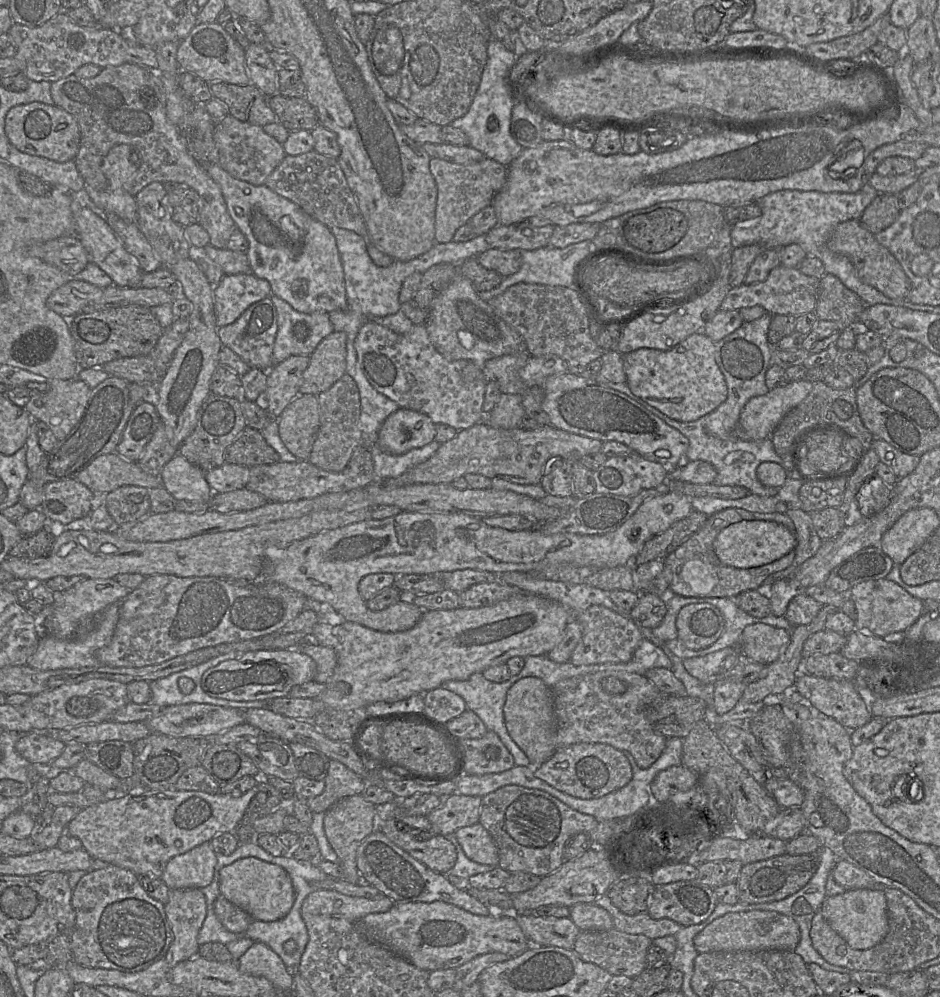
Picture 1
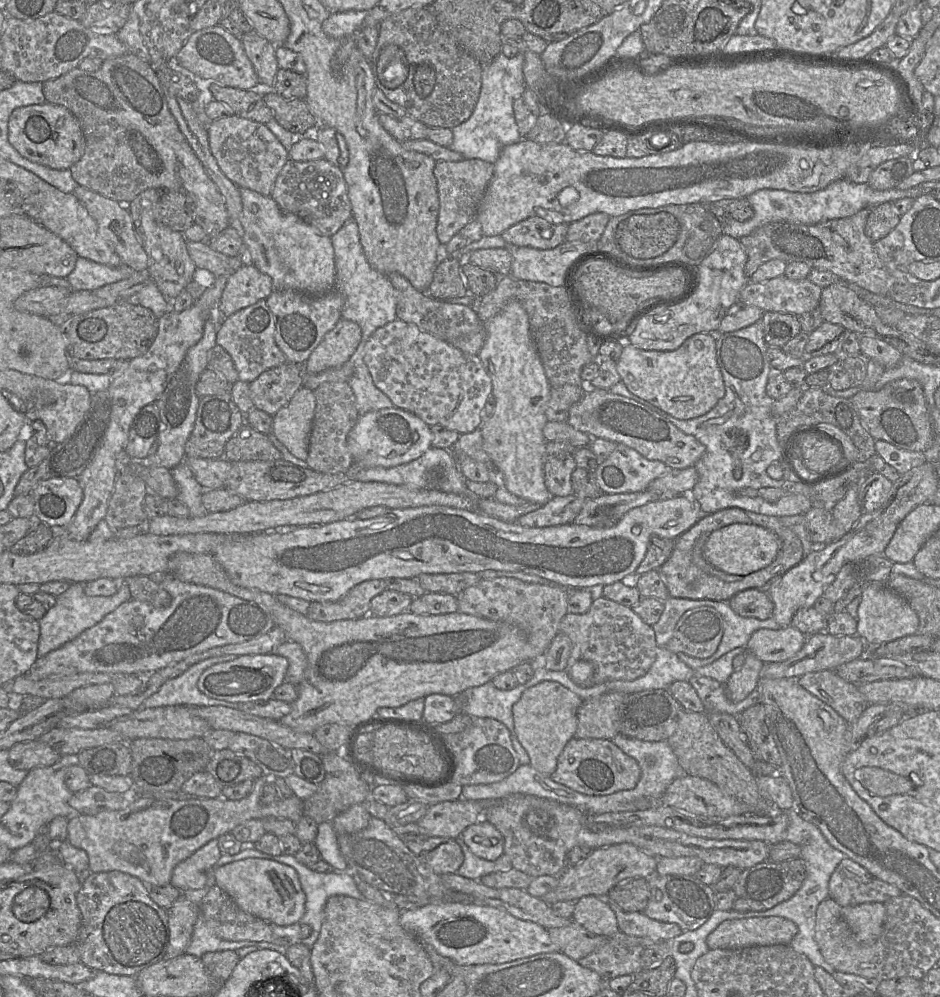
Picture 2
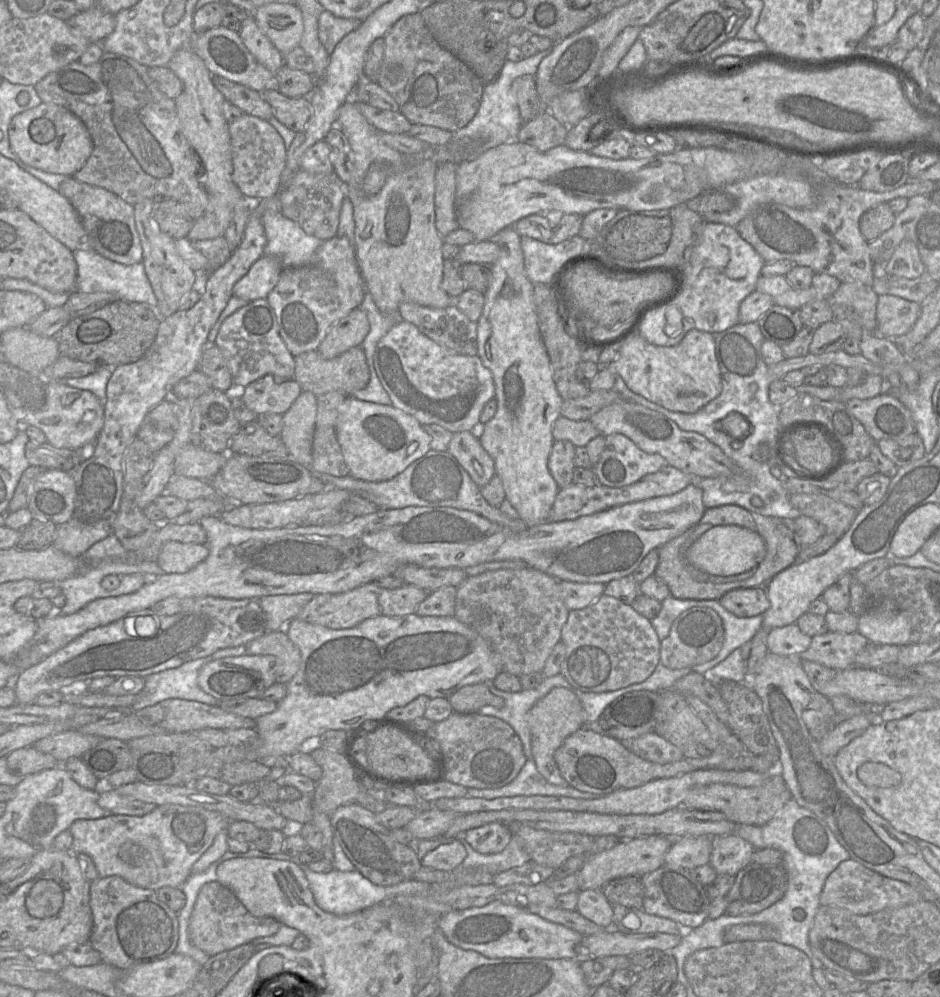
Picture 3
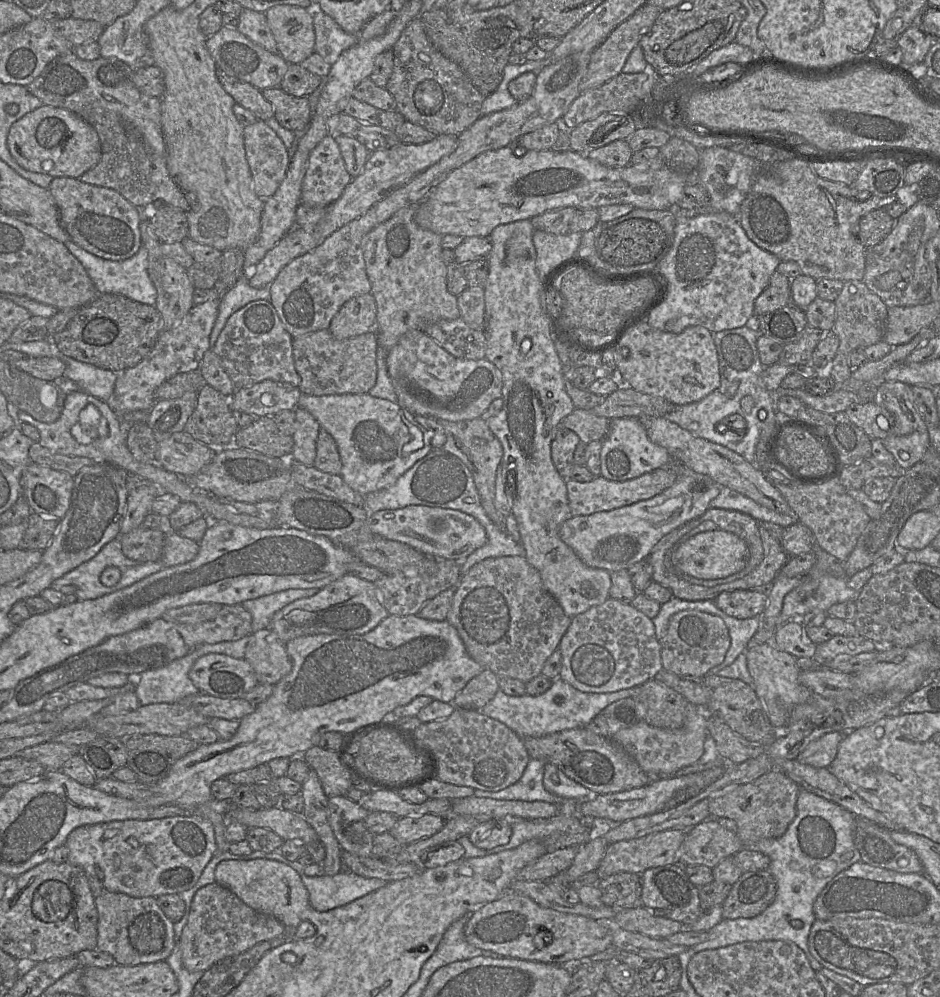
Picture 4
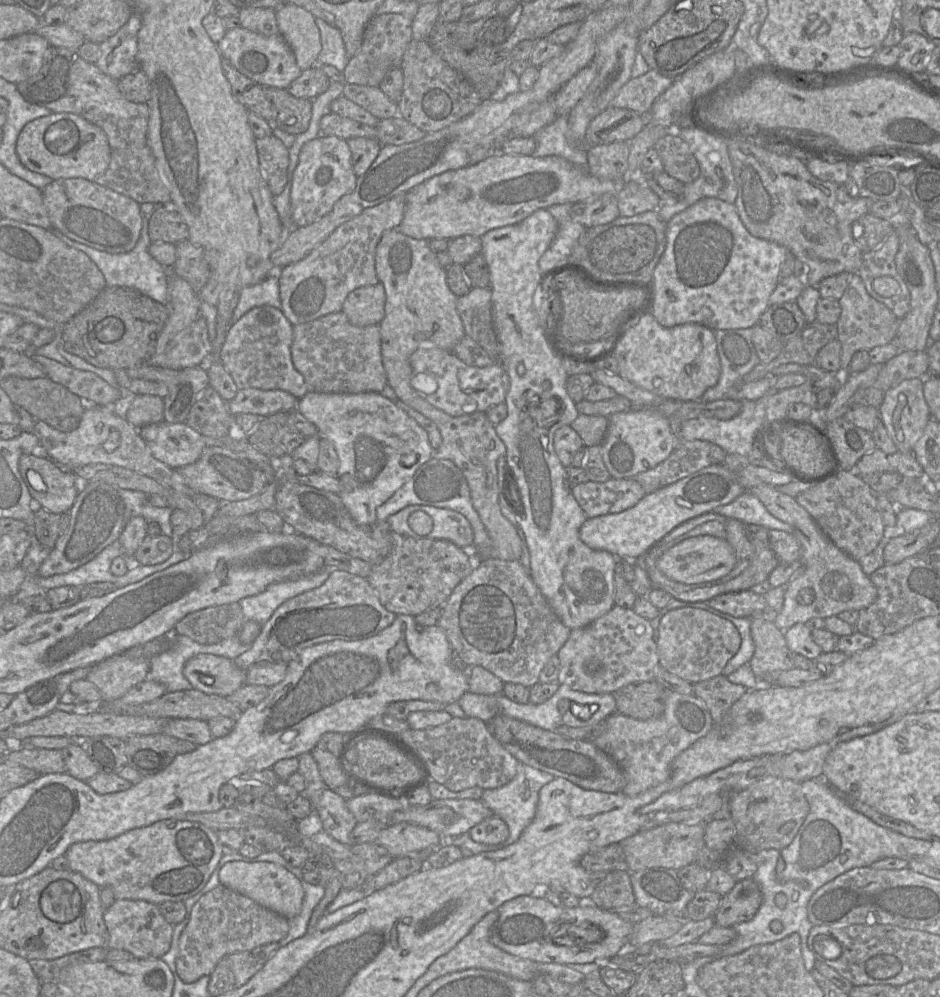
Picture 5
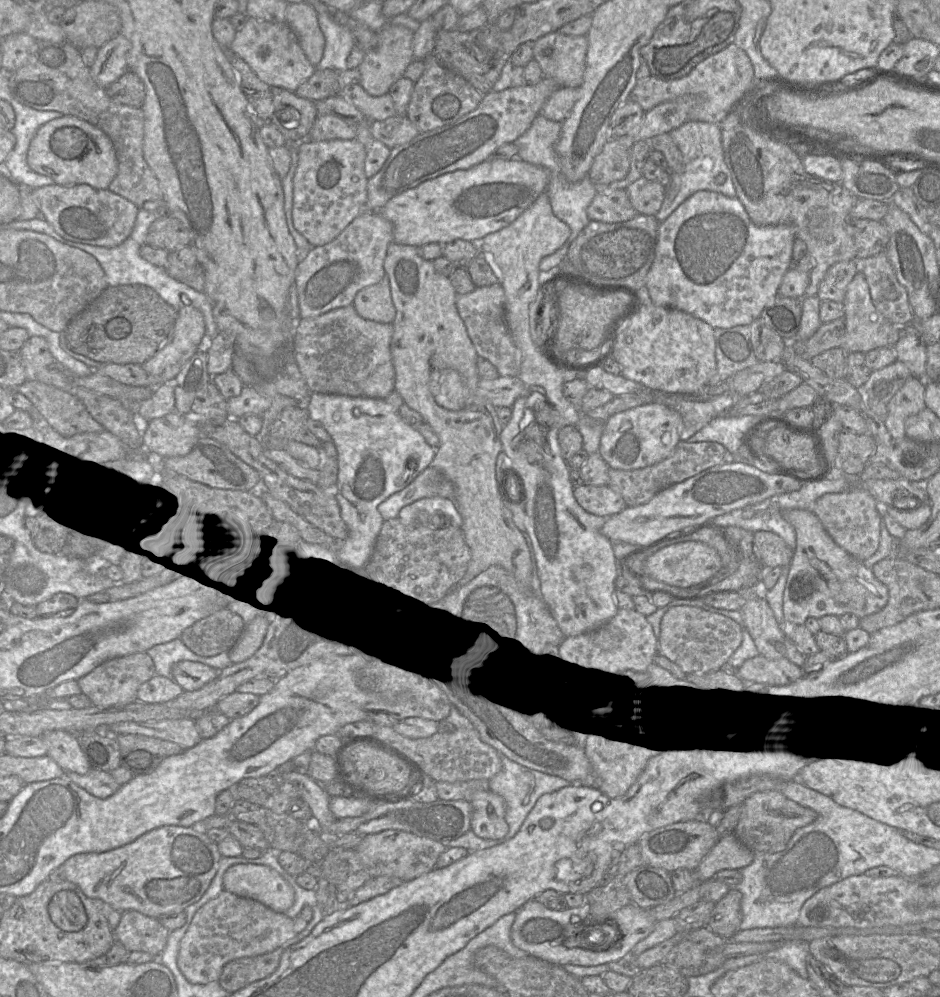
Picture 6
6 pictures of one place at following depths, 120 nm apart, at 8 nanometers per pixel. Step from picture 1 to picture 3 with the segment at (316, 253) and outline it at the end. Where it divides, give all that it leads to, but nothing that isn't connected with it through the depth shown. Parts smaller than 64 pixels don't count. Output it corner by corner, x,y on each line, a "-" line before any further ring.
267,209
262,216
267,242
264,255
279,258
283,267
301,267
316,263
316,254
323,241
307,234
300,225
276,209

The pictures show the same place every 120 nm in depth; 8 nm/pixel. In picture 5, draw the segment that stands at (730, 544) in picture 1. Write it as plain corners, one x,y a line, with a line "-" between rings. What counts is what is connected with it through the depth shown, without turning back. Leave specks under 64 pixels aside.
700,535
687,538
664,551
660,559
657,561
657,569
660,571
657,576
667,582
674,581
683,584
697,584
721,578
727,575
735,565
736,557
734,550
726,539
717,538
711,535

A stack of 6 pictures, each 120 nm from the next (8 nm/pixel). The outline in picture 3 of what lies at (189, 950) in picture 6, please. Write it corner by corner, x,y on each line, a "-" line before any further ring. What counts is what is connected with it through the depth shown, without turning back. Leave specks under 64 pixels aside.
216,881
202,886
190,917
188,936
190,942
209,956
249,944
255,939
274,935
280,923
270,917
254,917
234,893

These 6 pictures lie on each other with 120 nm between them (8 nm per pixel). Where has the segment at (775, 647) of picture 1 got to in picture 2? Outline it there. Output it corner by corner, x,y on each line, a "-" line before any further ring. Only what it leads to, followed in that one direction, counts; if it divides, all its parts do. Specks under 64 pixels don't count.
791,625
778,630
761,628
751,635
746,650
763,663
778,663
795,655
806,639
802,632

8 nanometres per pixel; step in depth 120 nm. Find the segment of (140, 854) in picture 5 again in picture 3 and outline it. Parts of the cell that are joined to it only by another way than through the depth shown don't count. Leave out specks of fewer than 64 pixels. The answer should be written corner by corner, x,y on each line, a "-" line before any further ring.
165,804
143,816
108,815
99,819
80,819
69,827
72,836
71,852
88,855
99,877
119,876
143,889
180,888
192,874
192,866
212,845
214,838
227,831
231,821
218,812
200,807

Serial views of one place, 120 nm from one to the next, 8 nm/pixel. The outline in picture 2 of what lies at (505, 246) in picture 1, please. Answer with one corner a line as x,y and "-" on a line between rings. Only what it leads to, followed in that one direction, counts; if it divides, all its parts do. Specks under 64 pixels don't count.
533,215
505,230
501,237
509,245
553,249
566,240
568,224
570,223
551,224

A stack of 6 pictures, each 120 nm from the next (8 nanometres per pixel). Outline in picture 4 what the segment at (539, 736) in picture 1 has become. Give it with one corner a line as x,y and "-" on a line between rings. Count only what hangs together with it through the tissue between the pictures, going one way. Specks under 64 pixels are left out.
544,764
543,785
545,789
563,799
589,801
597,794
568,778
555,765

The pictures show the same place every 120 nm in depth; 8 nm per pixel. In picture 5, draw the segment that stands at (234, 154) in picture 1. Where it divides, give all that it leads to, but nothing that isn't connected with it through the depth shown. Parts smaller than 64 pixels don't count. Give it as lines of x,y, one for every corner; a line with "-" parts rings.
274,134
256,139
255,143
259,165
275,197
283,191
287,183
289,149

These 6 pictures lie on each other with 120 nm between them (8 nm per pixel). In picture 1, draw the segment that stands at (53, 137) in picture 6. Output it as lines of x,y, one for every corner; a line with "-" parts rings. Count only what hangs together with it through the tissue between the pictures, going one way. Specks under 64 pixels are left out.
41,102
12,107
5,117
5,133
19,151
60,163
75,159
81,140
78,122
70,113

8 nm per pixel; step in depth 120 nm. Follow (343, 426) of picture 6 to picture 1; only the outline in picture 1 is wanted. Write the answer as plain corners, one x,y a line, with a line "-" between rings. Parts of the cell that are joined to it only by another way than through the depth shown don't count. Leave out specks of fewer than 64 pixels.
399,408
382,424
377,434
377,445
385,452
400,455
429,444
435,435
436,425
427,415

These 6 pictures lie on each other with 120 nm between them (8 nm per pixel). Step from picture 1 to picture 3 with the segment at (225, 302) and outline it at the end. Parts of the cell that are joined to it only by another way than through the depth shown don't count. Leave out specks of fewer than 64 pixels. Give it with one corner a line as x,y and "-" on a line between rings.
263,255
236,282
233,287
233,295
247,302
267,298
269,292
277,284
283,269
279,258

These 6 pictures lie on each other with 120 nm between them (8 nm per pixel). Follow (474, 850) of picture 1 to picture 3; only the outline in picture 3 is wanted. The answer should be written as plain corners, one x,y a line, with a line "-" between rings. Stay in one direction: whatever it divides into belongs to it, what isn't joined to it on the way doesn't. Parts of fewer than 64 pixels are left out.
489,823
466,831
462,837
481,854
496,854
510,843
513,834
509,827
500,823

